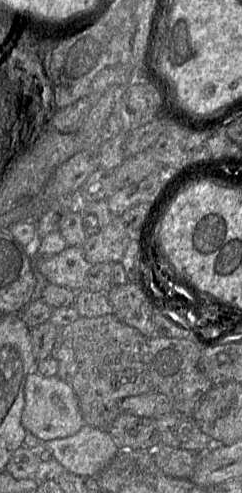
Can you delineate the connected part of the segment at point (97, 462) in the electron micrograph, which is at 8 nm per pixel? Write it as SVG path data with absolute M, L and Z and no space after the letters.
M85 424L77 433L42 442L66 471L80 476L98 476L119 453L108 430Z

